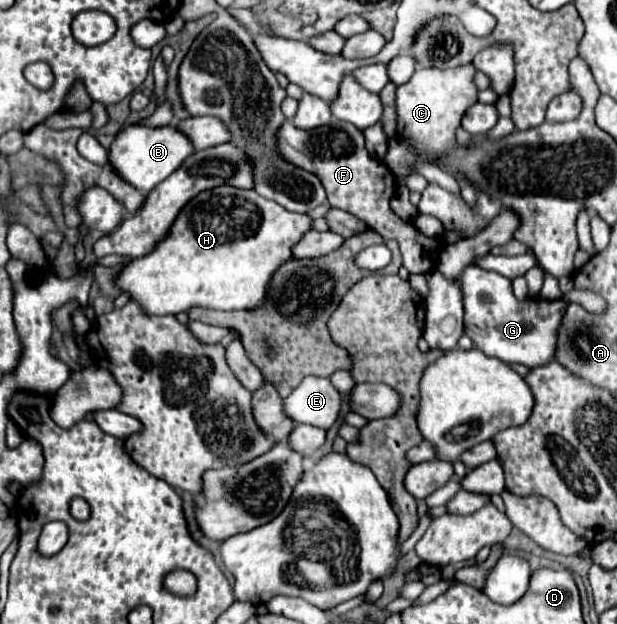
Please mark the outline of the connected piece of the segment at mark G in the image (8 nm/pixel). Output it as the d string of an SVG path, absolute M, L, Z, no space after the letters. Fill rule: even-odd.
M481 267L463 271L459 285L465 309L465 335L471 337L477 349L505 363L521 363L531 369L555 361L557 337L567 309L563 299L547 301L543 297L527 297L519 301L507 277Z

